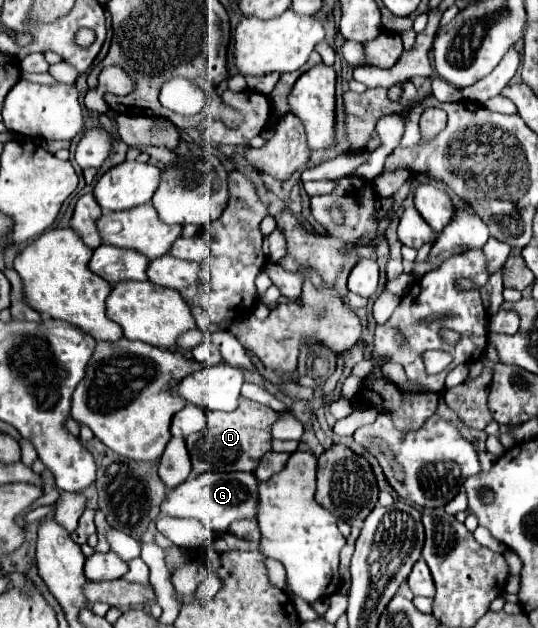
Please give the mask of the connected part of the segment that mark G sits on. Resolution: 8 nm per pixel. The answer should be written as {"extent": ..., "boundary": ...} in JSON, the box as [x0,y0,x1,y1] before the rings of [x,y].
{"extent":[162,471,258,531],"boundary":[[[232,471],[232,473],[202,473],[188,477],[178,487],[170,489],[166,501],[162,503],[162,513],[170,517],[192,517],[204,523],[210,531],[228,529],[236,519],[252,519],[256,515],[258,503],[258,481],[252,473]]]}

